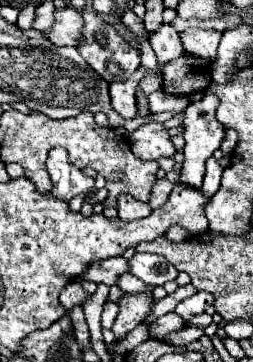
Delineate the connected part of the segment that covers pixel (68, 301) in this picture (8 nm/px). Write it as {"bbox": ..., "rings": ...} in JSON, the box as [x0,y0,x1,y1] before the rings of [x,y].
{"bbox":[59,280,89,310],"rings":[[[73,280],[71,284],[67,284],[67,286],[61,290],[61,296],[59,296],[61,306],[67,308],[67,310],[73,308],[73,306],[77,306],[77,304],[83,304],[85,298],[89,298],[89,294],[85,294],[85,290],[81,288],[81,284],[79,284],[77,280]]]}

